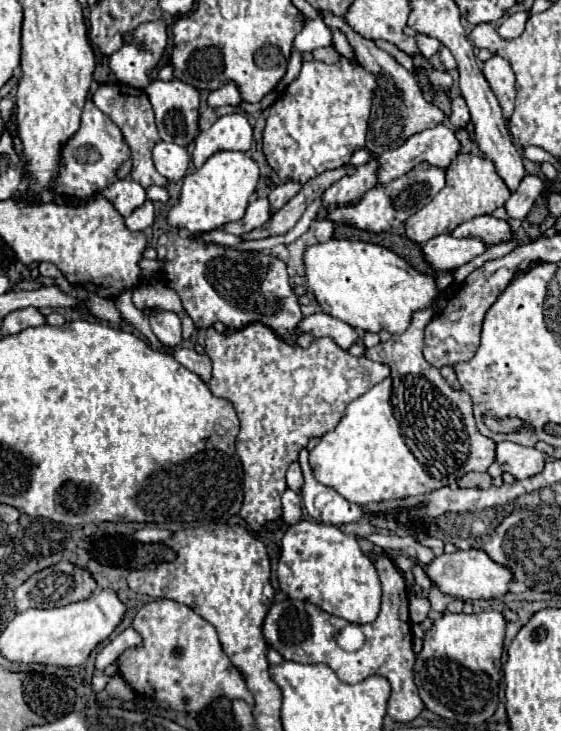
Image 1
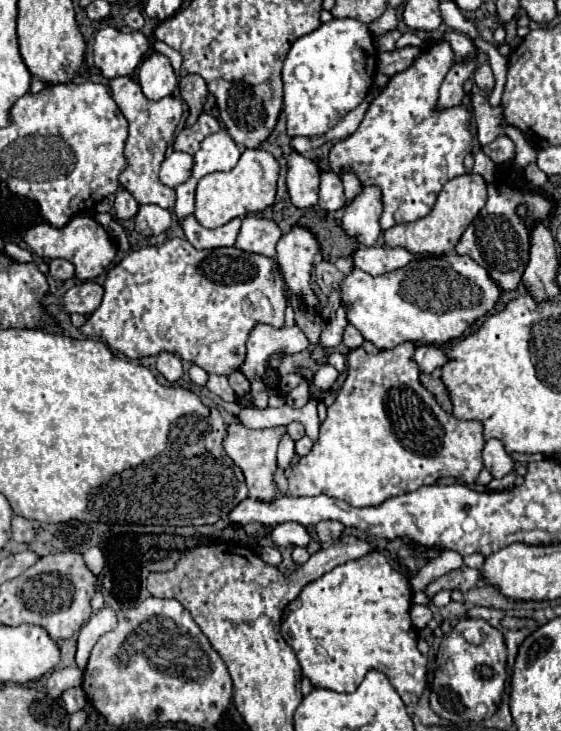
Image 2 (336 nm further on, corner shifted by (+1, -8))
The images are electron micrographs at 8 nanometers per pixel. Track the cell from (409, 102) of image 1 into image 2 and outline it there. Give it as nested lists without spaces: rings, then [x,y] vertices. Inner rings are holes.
[[[497,136],[491,144],[481,146],[481,150],[483,150],[493,162],[497,162],[497,164],[509,162],[509,160],[513,160],[513,156],[515,156],[515,146],[513,146],[511,138],[507,138],[507,136]]]

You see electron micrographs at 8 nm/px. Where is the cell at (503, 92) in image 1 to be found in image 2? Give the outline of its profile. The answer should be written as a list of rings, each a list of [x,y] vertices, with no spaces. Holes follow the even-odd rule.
[[[481,64],[481,66],[477,66],[473,76],[475,76],[475,84],[477,84],[477,88],[479,88],[481,92],[489,94],[489,92],[493,90],[493,86],[495,86],[495,76],[493,76],[489,64]]]

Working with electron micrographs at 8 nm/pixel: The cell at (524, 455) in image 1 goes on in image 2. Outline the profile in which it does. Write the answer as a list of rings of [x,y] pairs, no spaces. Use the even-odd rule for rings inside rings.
[[[487,440],[483,448],[483,462],[493,478],[503,478],[515,470],[515,462],[511,454],[503,448],[501,440]]]

